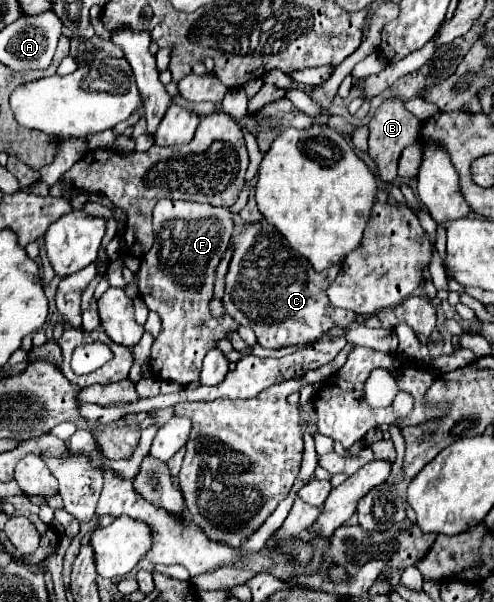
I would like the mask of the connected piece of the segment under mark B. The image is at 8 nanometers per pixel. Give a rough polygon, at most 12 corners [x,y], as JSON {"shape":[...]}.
{"shape":[[402,97],[376,109],[368,153],[380,179],[396,179],[402,149],[420,141],[422,121]]}

